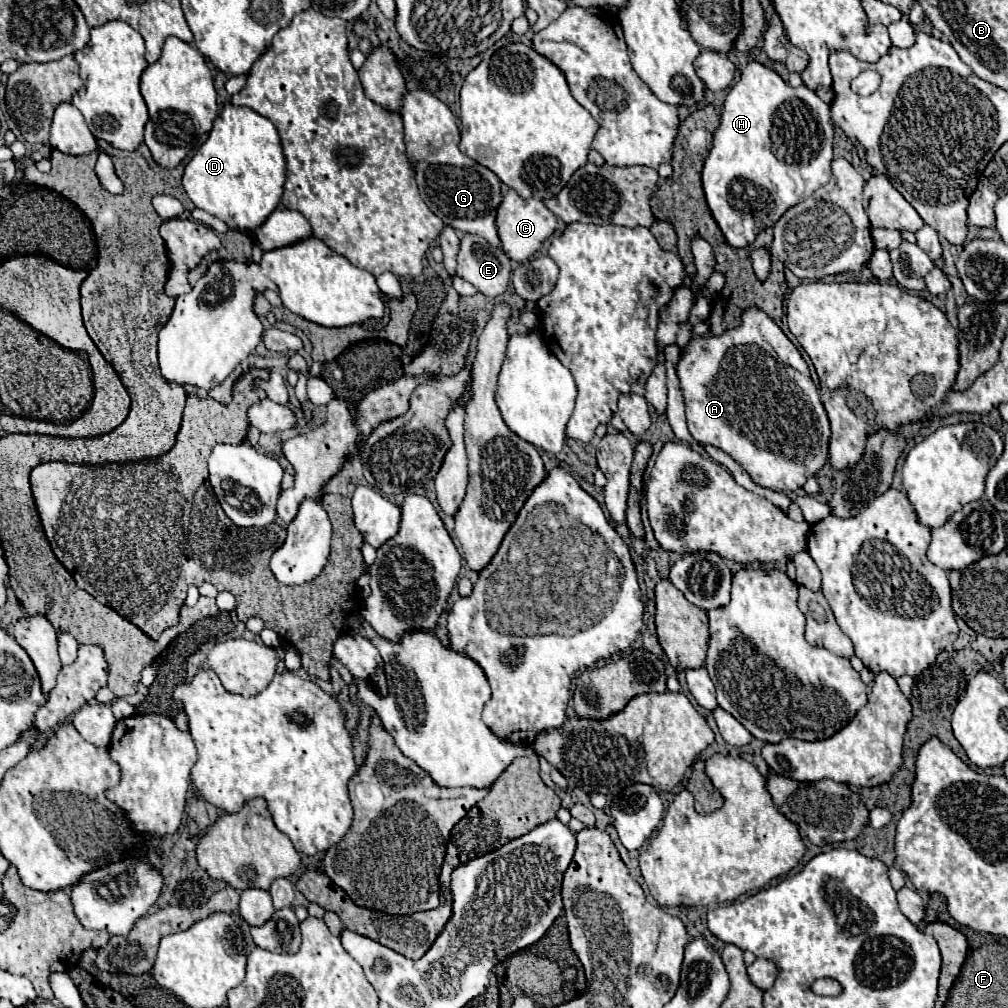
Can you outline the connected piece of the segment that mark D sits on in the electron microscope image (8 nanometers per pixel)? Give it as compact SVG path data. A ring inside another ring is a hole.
M225 101L219 115L215 117L209 139L185 165L183 173L183 187L189 199L195 203L195 207L219 217L231 227L247 231L259 227L269 217L269 213L279 205L283 183L285 183L285 155L277 127L267 117L251 111L249 107L235 107L231 101Z

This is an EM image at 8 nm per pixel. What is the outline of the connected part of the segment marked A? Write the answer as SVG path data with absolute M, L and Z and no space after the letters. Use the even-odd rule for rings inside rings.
M751 307L745 309L743 317L741 317L741 327L737 329L729 329L723 335L715 337L715 335L705 335L705 337L693 337L687 347L681 351L679 363L677 363L677 375L681 379L681 391L685 397L685 405L687 405L687 427L689 433L693 435L693 439L699 445L713 445L721 451L725 451L727 455L731 455L753 479L755 485L765 487L765 489L773 489L773 491L781 491L781 493L793 493L795 489L803 487L803 483L815 475L815 471L821 469L821 465L827 461L827 445L829 445L829 419L827 413L823 409L823 403L819 399L817 387L809 375L809 367L805 363L805 359L801 357L801 353L797 351L797 347L787 339L787 335L773 323L771 317L767 317L763 311Z

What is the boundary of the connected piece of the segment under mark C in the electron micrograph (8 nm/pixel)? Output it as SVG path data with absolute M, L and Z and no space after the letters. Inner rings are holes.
M505 189L503 203L499 203L497 207L495 225L505 255L517 263L523 263L531 259L541 249L543 241L555 233L557 217L545 207L541 199L521 199L513 189Z

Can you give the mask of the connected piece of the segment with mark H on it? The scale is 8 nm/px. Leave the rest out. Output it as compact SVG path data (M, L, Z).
M749 61L723 103L721 123L715 129L711 149L703 165L703 191L707 205L729 245L747 247L755 241L761 229L773 225L789 207L805 201L829 181L833 129L831 107L823 103L815 91L805 85L795 89L783 81L775 69L759 61Z

